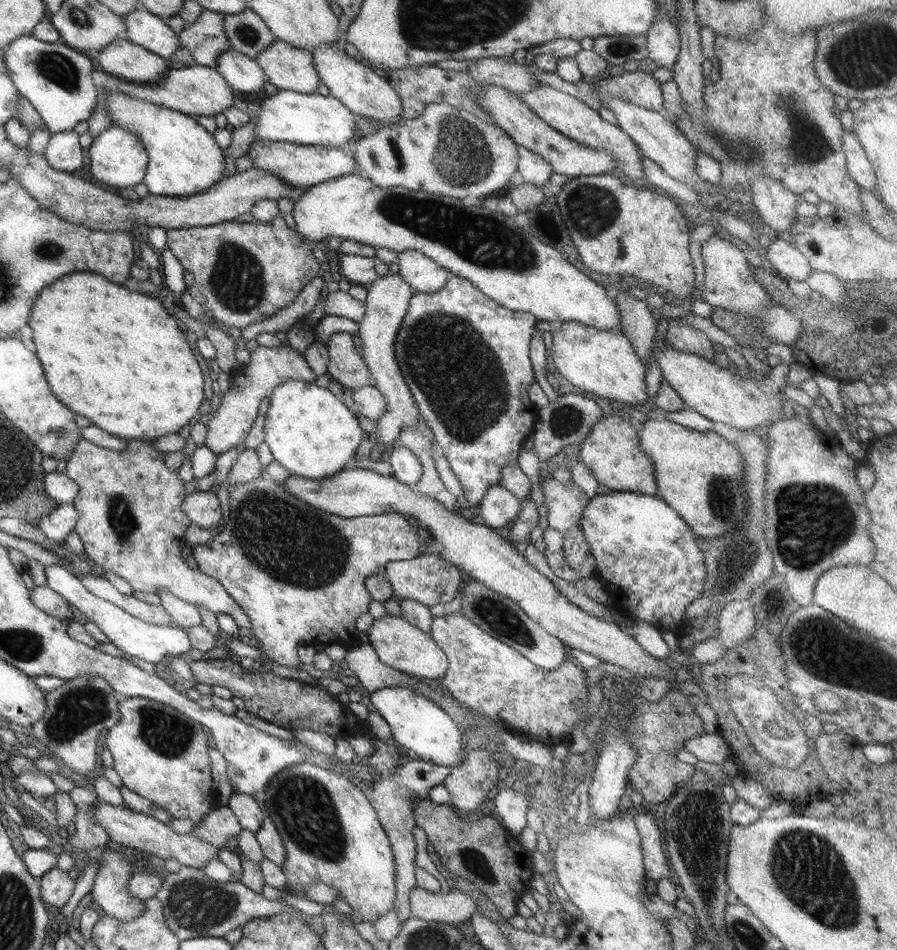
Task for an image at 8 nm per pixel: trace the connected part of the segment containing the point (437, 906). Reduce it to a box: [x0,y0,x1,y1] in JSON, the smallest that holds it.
[409,886,477,925]

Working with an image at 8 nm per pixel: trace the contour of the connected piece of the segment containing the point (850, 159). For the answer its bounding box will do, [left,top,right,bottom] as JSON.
[842,129,876,193]

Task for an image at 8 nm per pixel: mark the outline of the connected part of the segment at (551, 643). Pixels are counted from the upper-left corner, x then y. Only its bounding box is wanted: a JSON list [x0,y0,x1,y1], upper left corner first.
[461,580,566,670]

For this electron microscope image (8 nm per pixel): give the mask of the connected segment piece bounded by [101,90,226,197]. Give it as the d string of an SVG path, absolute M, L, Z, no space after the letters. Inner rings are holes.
M101 91L112 125L118 125L134 133L148 153L146 184L150 195L182 197L200 194L224 178L226 157L218 147L214 135L202 127L195 117L170 110L166 106L156 106L138 98L113 91Z

